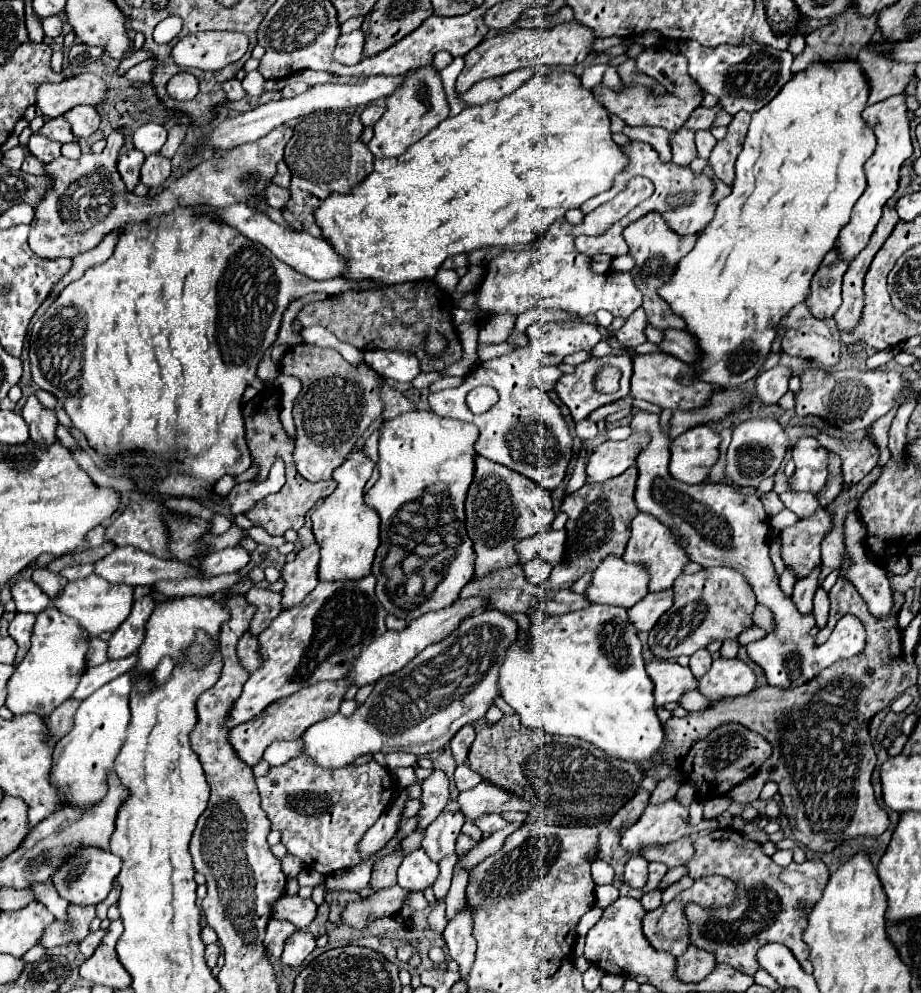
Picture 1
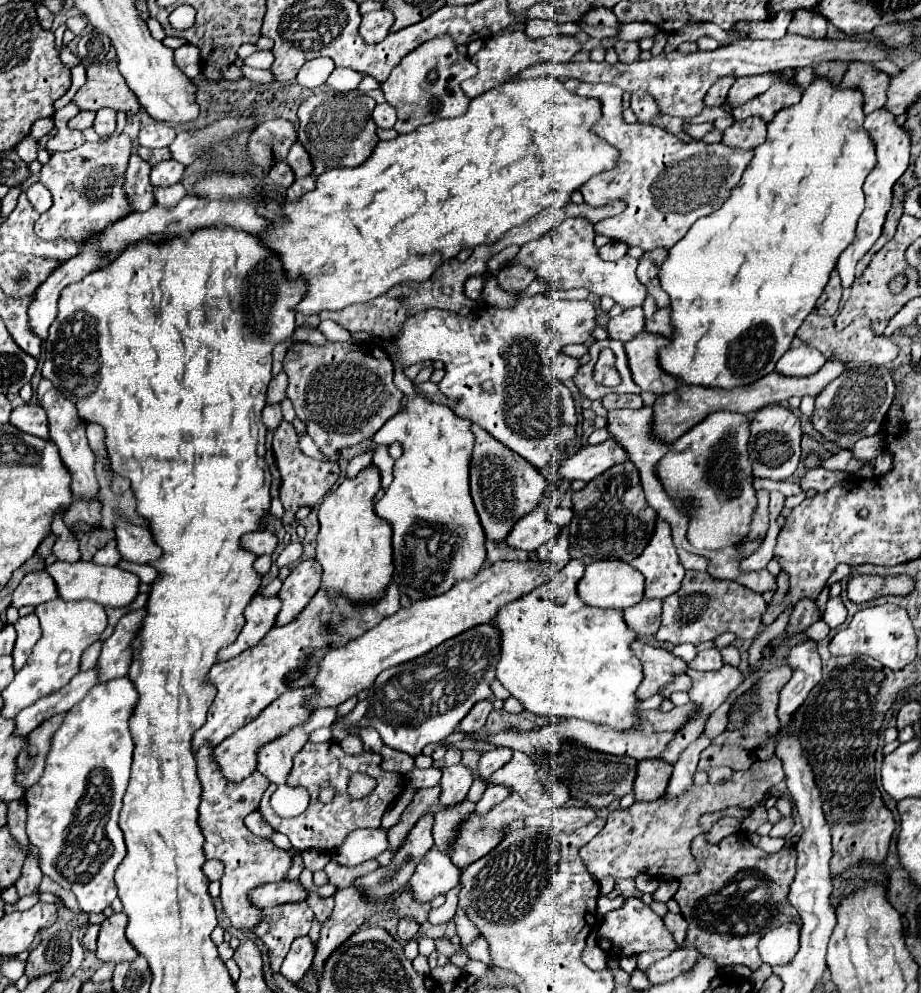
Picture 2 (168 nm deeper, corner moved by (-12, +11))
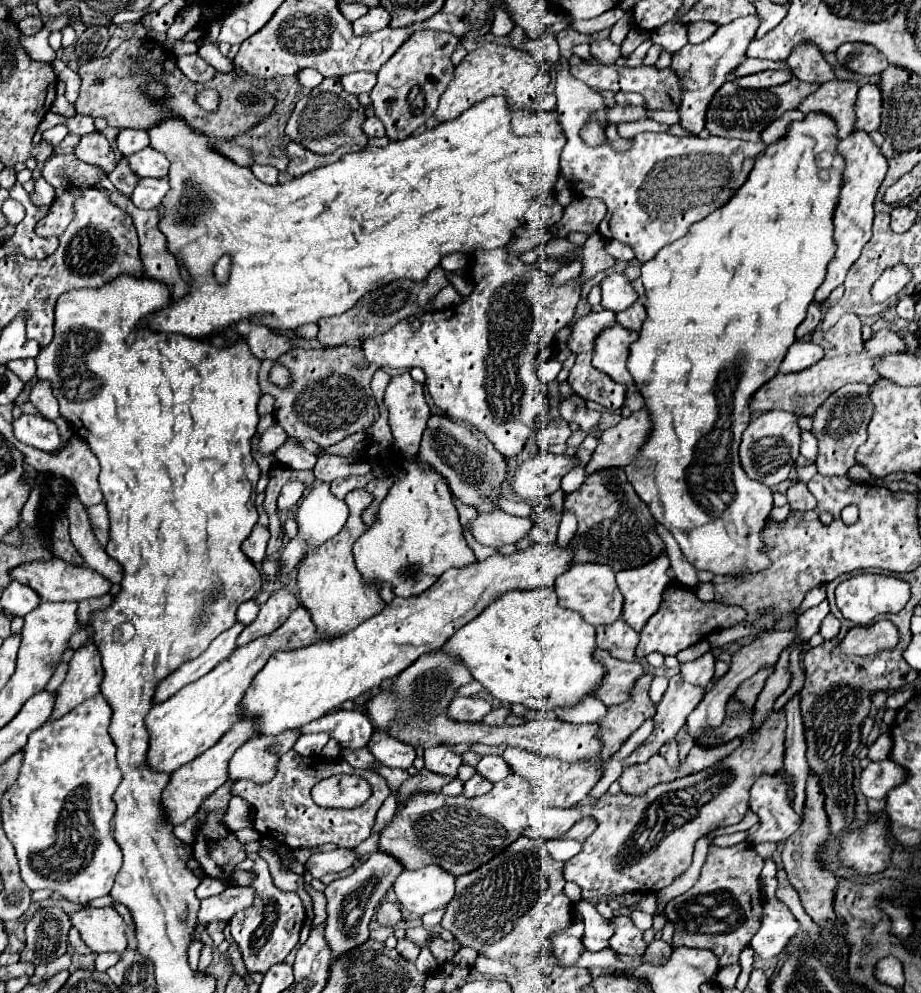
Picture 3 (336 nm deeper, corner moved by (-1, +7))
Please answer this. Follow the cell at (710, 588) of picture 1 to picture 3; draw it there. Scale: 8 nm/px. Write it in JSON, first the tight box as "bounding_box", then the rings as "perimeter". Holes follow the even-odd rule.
{"bounding_box":[636,585,746,659],"perimeter":[[[670,585],[664,591],[664,599],[660,609],[646,621],[644,629],[640,631],[640,643],[636,647],[636,659],[642,659],[650,653],[662,655],[678,655],[682,649],[698,643],[700,639],[708,637],[712,631],[732,627],[746,619],[746,611],[736,605],[720,605],[720,603],[702,603],[690,589]]]}

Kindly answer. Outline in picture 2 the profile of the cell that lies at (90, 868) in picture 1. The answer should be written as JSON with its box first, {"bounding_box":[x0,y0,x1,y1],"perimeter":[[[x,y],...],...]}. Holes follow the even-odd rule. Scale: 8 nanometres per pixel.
{"bounding_box":[25,677,139,913],"perimeter":[[[129,677],[97,683],[53,735],[45,773],[25,797],[27,833],[39,847],[41,871],[73,891],[87,913],[103,913],[117,897],[113,875],[127,853],[117,819],[131,771],[129,719],[137,699],[139,693]]]}

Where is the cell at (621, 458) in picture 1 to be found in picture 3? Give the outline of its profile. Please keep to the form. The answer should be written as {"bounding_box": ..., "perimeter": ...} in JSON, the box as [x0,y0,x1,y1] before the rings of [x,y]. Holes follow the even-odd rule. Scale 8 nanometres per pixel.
{"bounding_box":[510,455,574,499],"perimeter":[[[538,455],[518,465],[510,489],[520,499],[540,499],[560,489],[562,477],[574,469],[574,459],[564,455]]]}

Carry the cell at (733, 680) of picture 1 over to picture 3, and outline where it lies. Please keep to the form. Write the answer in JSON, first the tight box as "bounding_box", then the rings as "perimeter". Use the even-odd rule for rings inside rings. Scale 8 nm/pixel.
{"bounding_box":[622,675,704,767],"perimeter":[[[674,675],[670,679],[670,685],[668,685],[662,701],[656,705],[656,715],[652,717],[654,729],[652,729],[650,737],[636,751],[632,751],[632,755],[628,755],[622,765],[630,767],[636,763],[644,763],[652,755],[656,755],[664,743],[668,743],[670,739],[676,737],[678,729],[686,723],[686,717],[696,709],[696,705],[702,701],[702,697],[704,697],[702,687],[690,685],[690,683],[682,681],[680,675]]]}

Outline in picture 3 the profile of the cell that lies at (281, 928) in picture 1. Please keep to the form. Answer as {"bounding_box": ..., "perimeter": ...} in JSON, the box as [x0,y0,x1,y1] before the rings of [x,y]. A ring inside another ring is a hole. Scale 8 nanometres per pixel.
{"bounding_box":[230,859,304,973],"perimeter":[[[254,859],[254,865],[250,869],[254,873],[254,903],[252,907],[238,911],[230,919],[230,933],[242,953],[242,961],[248,971],[260,971],[266,973],[274,963],[280,963],[288,957],[288,953],[298,943],[298,935],[304,923],[304,905],[296,893],[280,891],[270,877],[268,865],[264,859]]]}

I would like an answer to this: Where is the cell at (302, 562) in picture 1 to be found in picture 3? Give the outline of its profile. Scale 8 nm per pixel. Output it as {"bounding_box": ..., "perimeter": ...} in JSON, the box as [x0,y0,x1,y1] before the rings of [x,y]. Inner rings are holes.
{"bounding_box":[236,589,298,647],"perimeter":[[[280,589],[276,593],[272,593],[272,597],[260,607],[260,613],[256,617],[256,621],[252,625],[248,625],[236,639],[238,647],[250,643],[252,639],[258,639],[262,635],[268,635],[272,631],[276,631],[286,619],[288,615],[298,609],[298,599],[294,597],[292,591],[288,589]]]}

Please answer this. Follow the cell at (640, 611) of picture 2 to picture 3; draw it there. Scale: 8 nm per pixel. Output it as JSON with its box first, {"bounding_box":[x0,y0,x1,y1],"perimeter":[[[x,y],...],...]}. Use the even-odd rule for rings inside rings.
{"bounding_box":[596,619,640,661],"perimeter":[[[620,619],[608,627],[596,629],[596,645],[620,661],[634,661],[634,649],[638,645],[638,639],[640,633],[636,633]]]}

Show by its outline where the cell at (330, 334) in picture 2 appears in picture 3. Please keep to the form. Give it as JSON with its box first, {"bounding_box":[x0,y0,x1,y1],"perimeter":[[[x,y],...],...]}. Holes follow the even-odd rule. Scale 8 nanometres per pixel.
{"bounding_box":[294,323,318,339],"perimeter":[[[308,323],[308,325],[300,325],[298,329],[294,329],[298,339],[314,339],[318,333],[318,325],[316,323]]]}

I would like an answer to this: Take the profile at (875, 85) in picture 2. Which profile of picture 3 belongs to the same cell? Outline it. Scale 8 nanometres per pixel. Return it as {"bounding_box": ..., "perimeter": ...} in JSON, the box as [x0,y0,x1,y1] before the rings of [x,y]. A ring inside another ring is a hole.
{"bounding_box":[798,81,858,139],"perimeter":[[[830,81],[822,83],[812,95],[808,95],[798,111],[802,113],[824,113],[828,115],[836,127],[838,137],[844,139],[854,129],[854,101],[856,101],[858,87],[852,81]]]}

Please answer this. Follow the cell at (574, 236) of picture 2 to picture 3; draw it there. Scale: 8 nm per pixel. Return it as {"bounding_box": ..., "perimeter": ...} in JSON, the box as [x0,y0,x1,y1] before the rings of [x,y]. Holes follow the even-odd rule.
{"bounding_box":[602,271,638,311],"perimeter":[[[612,271],[612,275],[606,275],[602,279],[602,307],[610,311],[624,311],[638,299],[638,293],[634,291],[632,283],[624,279],[622,273]]]}

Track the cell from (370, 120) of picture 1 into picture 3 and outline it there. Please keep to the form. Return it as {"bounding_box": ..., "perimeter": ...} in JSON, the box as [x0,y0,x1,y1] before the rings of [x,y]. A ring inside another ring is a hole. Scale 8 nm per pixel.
{"bounding_box":[362,117,386,137],"perimeter":[[[368,117],[368,119],[364,121],[362,129],[364,129],[364,133],[366,133],[368,137],[384,137],[384,135],[386,135],[384,125],[382,125],[382,121],[380,121],[378,117]]]}

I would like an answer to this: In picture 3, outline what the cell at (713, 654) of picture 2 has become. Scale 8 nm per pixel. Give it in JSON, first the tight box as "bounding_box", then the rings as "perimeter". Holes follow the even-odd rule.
{"bounding_box":[680,651,716,687],"perimeter":[[[708,651],[700,659],[680,665],[680,675],[684,677],[684,681],[688,681],[692,685],[706,687],[710,683],[710,679],[714,677],[714,661],[716,661],[714,655]]]}

